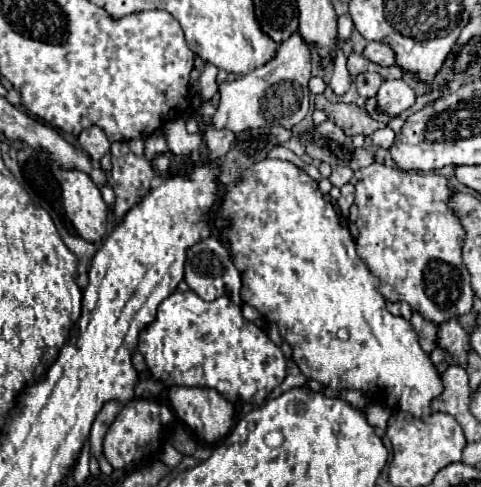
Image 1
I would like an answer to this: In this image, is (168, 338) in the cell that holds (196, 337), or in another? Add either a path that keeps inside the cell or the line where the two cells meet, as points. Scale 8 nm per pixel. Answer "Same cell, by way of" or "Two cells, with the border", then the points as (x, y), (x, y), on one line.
Same cell, by way of (182, 341)

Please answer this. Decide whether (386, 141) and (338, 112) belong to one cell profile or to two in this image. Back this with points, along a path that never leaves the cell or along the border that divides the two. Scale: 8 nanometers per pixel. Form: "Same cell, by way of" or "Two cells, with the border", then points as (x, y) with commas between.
Two cells, with the border (368, 139), (369, 136), (372, 135), (372, 133), (374, 133), (374, 131), (377, 131), (378, 129), (382, 129), (382, 127), (387, 126)

